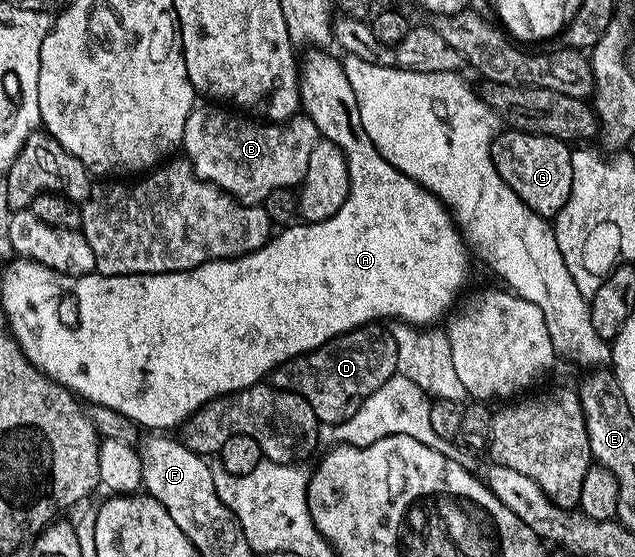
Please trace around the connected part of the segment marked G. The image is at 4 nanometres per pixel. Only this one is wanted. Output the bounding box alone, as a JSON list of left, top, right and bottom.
[490,131,572,218]

